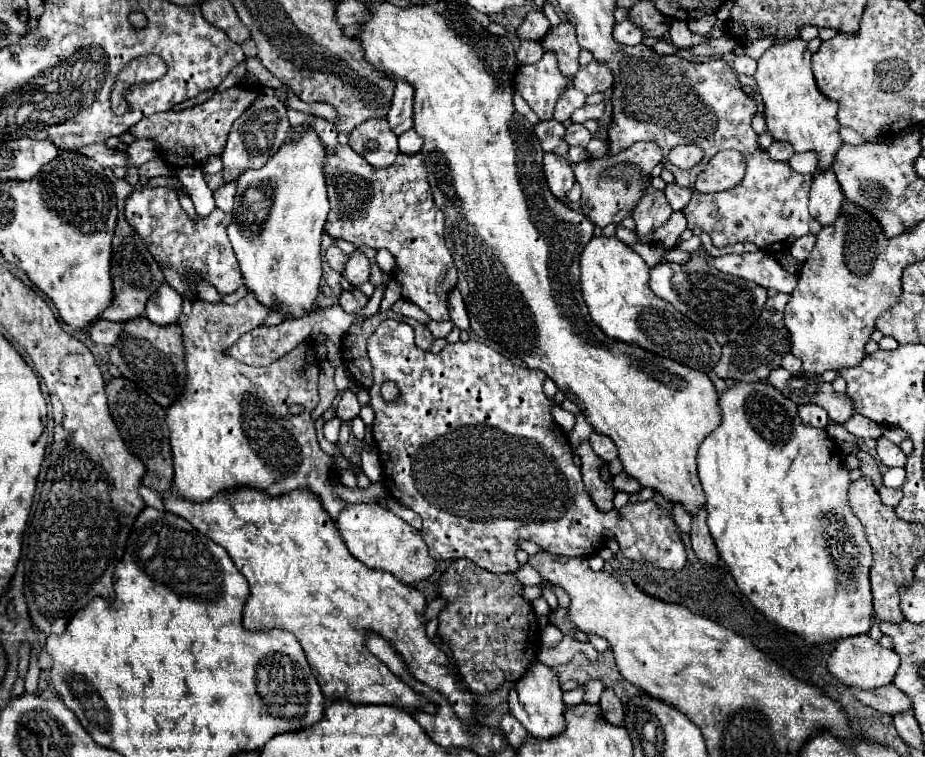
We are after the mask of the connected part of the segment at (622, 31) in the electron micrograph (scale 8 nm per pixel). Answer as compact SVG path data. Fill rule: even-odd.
M625 20L625 22L615 26L613 36L615 36L615 40L619 40L619 44L635 46L635 44L639 44L645 38L645 32L643 32L643 28L637 28L633 22Z

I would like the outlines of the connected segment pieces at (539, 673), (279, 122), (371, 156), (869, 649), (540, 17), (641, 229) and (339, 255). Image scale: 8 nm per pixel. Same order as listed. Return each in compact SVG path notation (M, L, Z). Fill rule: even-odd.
M535 662L533 668L517 682L515 690L511 690L509 708L511 708L511 714L525 726L529 736L553 738L553 736L559 736L561 732L565 732L565 716L563 716L565 704L563 704L561 696L563 696L563 692L561 692L557 674L549 666Z
M265 88L265 92L257 98L257 102L251 108L247 108L247 112L233 124L225 152L221 156L225 164L223 166L225 182L237 180L237 176L241 176L241 172L245 170L265 166L265 160L269 160L269 156L273 156L273 152L277 152L281 144L285 144L285 140L289 138L289 130L291 124L287 120L285 106L275 98L273 88Z
M367 120L349 134L349 146L371 166L387 168L395 162L399 148L387 120Z
M863 634L863 636L853 636L853 638L839 640L835 650L831 652L831 656L827 660L827 668L845 686L857 686L861 690L875 690L879 686L885 686L885 684L893 682L895 672L899 668L899 656L893 650L883 648L879 642L875 642L867 634Z
M531 10L523 22L517 26L515 34L521 40L543 40L543 36L549 32L549 20L545 18L545 14L541 10Z
M649 186L649 190L643 194L639 206L633 210L633 220L637 224L639 234L651 234L653 228L663 226L671 216L671 206L661 190L655 190Z
M333 244L333 246L327 248L327 252L325 252L325 260L329 262L329 266L331 266L335 272L343 272L349 256L347 256L341 248L337 248L337 246Z

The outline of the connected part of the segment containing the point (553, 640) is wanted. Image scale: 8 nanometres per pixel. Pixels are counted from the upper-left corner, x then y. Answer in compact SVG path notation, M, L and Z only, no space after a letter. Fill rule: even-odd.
M547 624L541 630L541 642L543 642L543 646L555 646L561 638L563 638L563 632L557 626L553 626L553 624Z

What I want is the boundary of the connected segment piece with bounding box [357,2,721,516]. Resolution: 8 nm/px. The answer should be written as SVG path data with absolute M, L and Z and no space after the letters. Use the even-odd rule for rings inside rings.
M379 2L379 4L369 4L369 8L373 10L373 14L371 14L369 22L361 24L361 32L359 32L357 38L361 40L365 58L377 70L381 70L385 76L389 76L393 80L407 78L415 88L415 116L413 116L415 118L415 130L425 142L423 148L421 148L421 154L423 154L425 164L427 164L429 184L433 188L433 200L435 200L437 208L443 210L443 214L445 214L445 242L447 242L447 246L453 254L453 260L455 260L457 288L463 296L463 302L465 302L465 308L467 308L467 314L469 314L469 320L471 320L471 330L479 338L491 340L491 342L499 344L503 350L521 358L529 368L543 370L557 384L557 388L565 394L565 398L569 398L571 402L575 402L579 406L581 414L593 426L593 430L597 434L609 436L615 442L623 470L629 476L633 476L643 488L651 488L651 490L659 492L665 500L669 500L671 504L681 504L691 516L695 516L697 508L705 506L705 492L703 492L699 476L697 476L697 450L699 450L699 444L721 424L719 394L717 394L713 382L709 380L709 376L705 372L691 370L691 368L687 368L679 362L673 362L669 358L655 356L655 354L651 354L651 352L647 352L639 346L621 344L619 340L605 336L591 322L591 318L587 314L587 306L585 306L583 296L581 296L581 286L579 286L579 282L581 282L579 280L579 276L581 276L579 258L581 258L581 252L587 246L587 242L593 238L593 224L583 214L575 212L573 208L569 208L561 200L553 198L553 194L549 192L549 188L545 184L543 150L541 150L539 138L535 136L533 126L521 114L517 114L515 108L513 108L513 84L509 82L509 70L517 66L513 44L505 36L489 34L457 2L437 2L437 4L423 6L423 8L413 6L413 8L405 8L405 10L401 10L401 8L397 8L389 2Z

